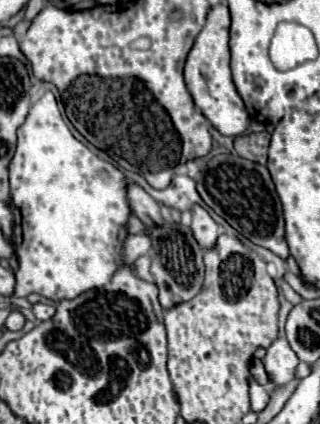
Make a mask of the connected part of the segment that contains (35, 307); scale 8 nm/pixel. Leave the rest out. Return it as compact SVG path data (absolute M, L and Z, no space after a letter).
M36 302L36 304L32 304L32 312L34 312L34 316L36 316L38 320L48 320L48 318L52 318L52 316L54 316L56 308L54 308L52 304Z

